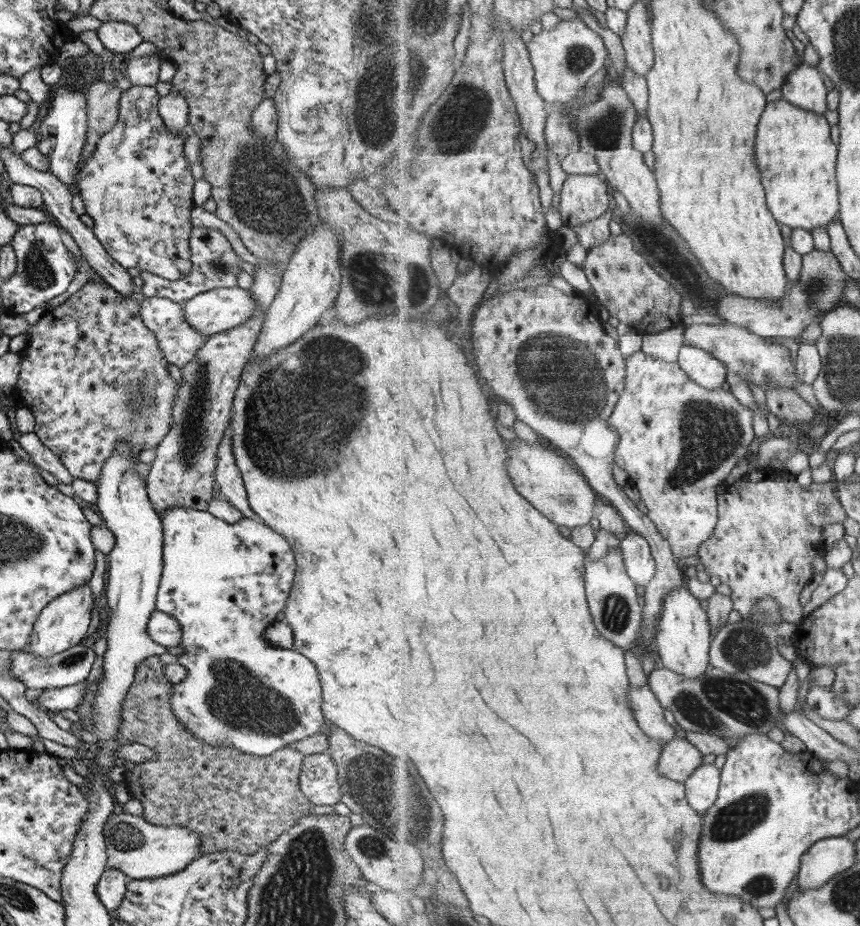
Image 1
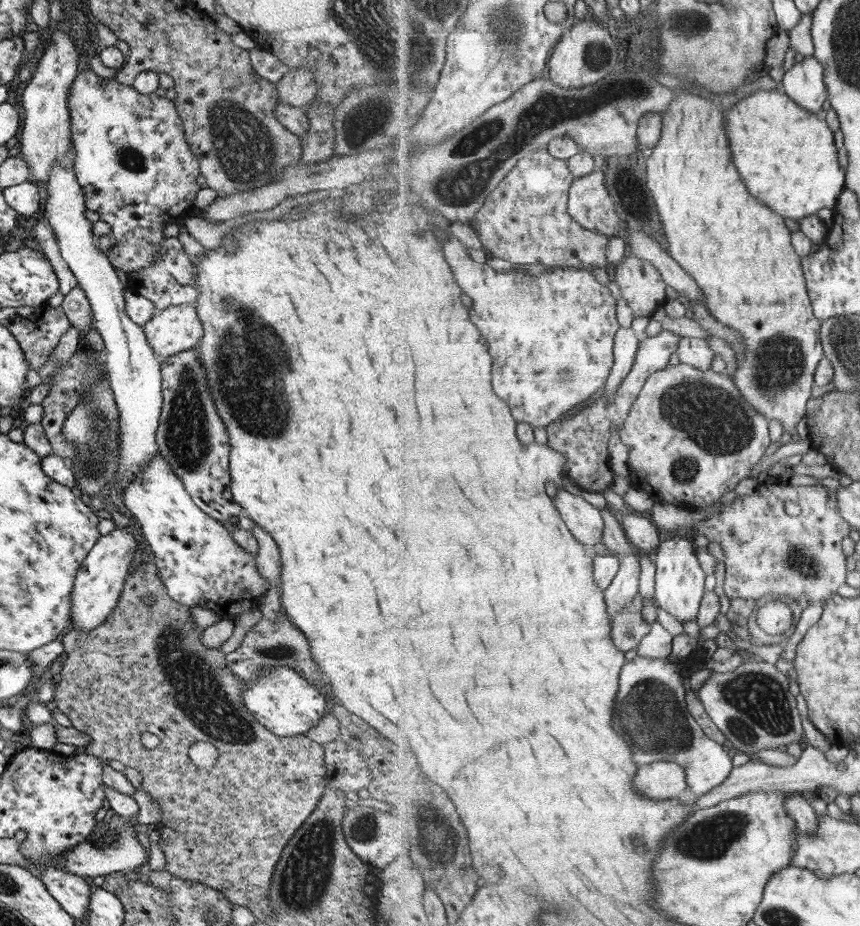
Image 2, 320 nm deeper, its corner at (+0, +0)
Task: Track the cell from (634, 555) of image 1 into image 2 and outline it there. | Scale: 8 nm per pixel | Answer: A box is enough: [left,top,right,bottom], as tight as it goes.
[622,513,662,554]

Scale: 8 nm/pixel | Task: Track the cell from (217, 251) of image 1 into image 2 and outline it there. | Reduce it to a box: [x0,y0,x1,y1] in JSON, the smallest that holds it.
[128,237,197,312]

